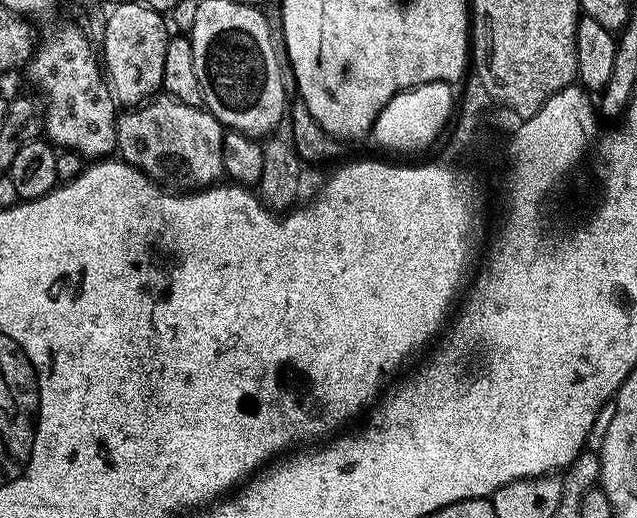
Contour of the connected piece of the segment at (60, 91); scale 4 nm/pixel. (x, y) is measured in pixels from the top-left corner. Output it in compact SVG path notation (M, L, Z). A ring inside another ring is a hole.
M69 27L66 31L57 31L54 35L47 36L42 43L40 40L39 46L30 55L28 63L23 68L23 74L37 86L38 96L45 95L43 123L45 119L46 133L44 134L54 148L74 151L85 161L93 161L98 157L109 157L114 154L117 146L119 107L113 98L112 91L109 90L98 52L82 28L80 31L77 27Z

